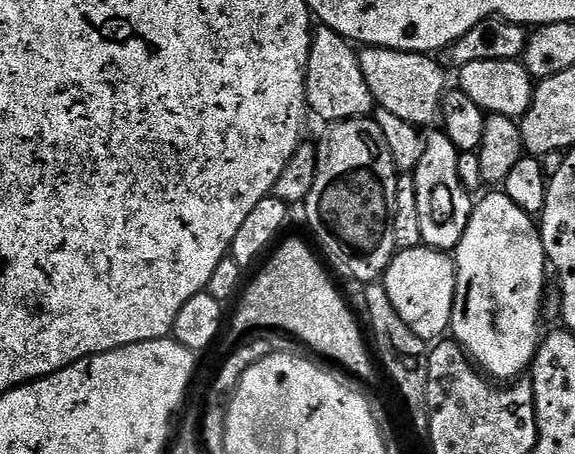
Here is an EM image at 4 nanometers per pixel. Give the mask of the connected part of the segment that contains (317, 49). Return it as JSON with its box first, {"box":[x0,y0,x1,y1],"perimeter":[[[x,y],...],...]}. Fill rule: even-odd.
{"box":[307,27,375,123],"perimeter":[[[319,27],[312,32],[309,63],[307,64],[307,108],[326,123],[365,117],[372,112],[375,100],[361,73],[356,46],[337,31]]]}

